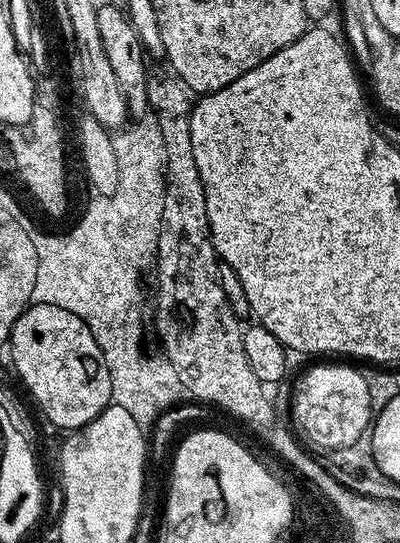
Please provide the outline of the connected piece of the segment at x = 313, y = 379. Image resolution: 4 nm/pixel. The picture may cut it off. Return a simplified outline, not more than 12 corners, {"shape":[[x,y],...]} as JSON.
{"shape":[[360,364],[312,366],[295,433],[329,467],[350,462],[384,405]]}

